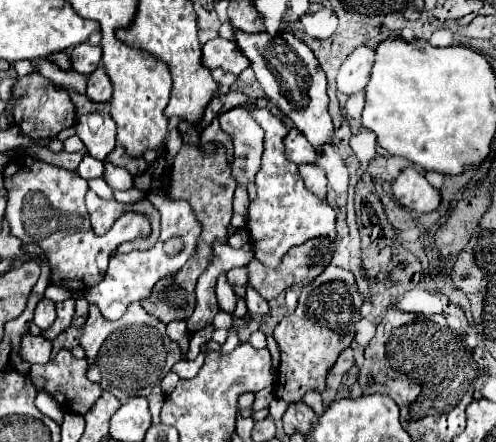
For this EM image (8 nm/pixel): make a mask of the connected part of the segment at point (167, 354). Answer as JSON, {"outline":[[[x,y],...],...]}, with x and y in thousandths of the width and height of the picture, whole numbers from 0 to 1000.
{"outline":[[[264,686],[256,699],[256,731],[220,726],[204,713],[200,695],[179,695],[179,722],[167,735],[163,781],[175,794],[175,812],[183,821],[175,853],[196,862],[208,885],[228,889],[244,907],[272,894],[304,894],[317,862],[345,839],[345,830],[361,817],[361,785],[337,762],[333,731],[317,717],[288,704],[280,686]]]}

